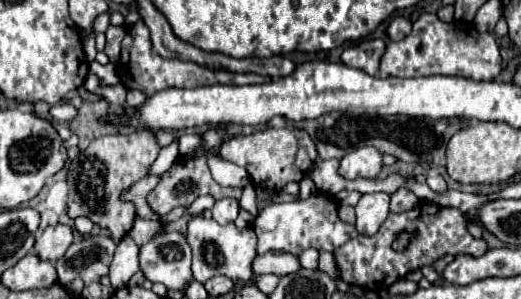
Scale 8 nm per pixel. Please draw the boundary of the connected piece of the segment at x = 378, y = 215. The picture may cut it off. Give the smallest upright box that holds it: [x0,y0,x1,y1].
[356,192,390,236]

